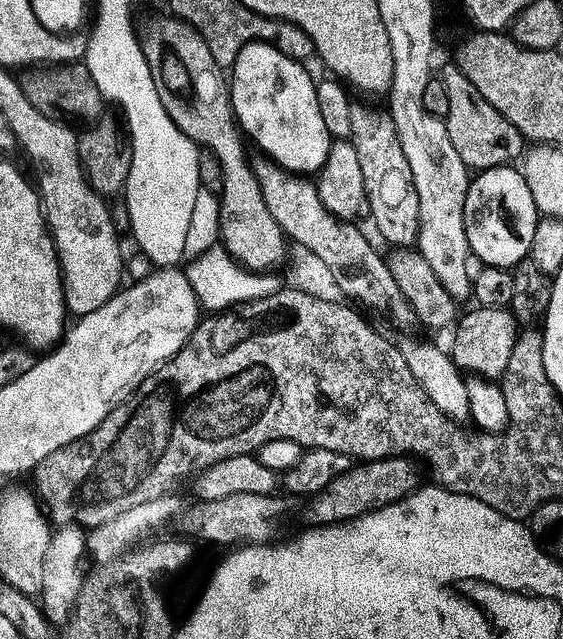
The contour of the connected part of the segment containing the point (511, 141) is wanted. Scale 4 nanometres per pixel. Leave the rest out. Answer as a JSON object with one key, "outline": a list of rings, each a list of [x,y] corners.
{"outline":[[[450,67],[443,74],[443,80],[447,95],[451,95],[451,115],[447,119],[451,143],[455,143],[455,151],[459,151],[459,159],[463,159],[465,166],[470,171],[484,171],[504,169],[520,162],[527,149],[521,132],[511,127],[511,123],[507,123],[507,119],[503,119],[503,115],[499,115],[499,111],[495,111],[495,107],[491,107],[483,95],[479,95],[460,69]]]}

